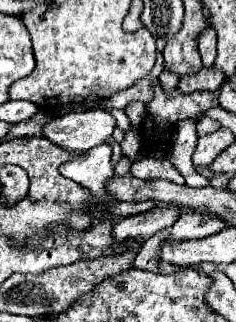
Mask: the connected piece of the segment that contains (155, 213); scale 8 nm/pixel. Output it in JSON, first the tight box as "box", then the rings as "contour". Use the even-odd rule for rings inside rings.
{"box":[113,207,181,241],"contour":[[[155,207],[155,209],[147,211],[147,213],[123,217],[119,221],[115,221],[113,237],[117,241],[125,241],[125,239],[131,239],[131,237],[149,239],[155,231],[171,227],[179,219],[179,215],[181,215],[181,211],[175,209],[175,207],[169,207],[169,209]]]}

